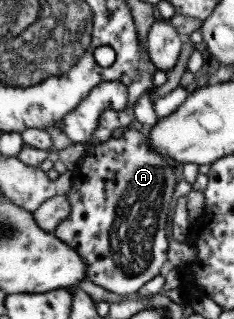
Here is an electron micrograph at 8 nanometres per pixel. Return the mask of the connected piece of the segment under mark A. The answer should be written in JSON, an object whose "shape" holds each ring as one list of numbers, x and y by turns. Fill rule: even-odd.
{"shape":[[128,128,122,137,89,148,84,162,72,178,76,185,66,194,71,204,70,214,52,233,82,256,86,261,87,278,94,284,120,296,136,294,146,282,166,269,169,240,164,228,174,206,174,164,151,148,146,130]]}

